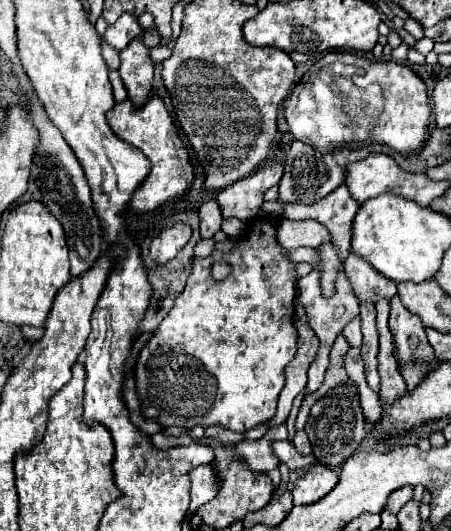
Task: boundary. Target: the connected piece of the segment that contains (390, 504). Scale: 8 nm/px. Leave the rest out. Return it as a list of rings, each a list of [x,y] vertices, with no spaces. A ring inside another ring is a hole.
[[[406,486],[406,488],[400,488],[400,490],[392,492],[384,508],[386,508],[386,510],[390,510],[390,512],[394,512],[394,514],[398,514],[398,510],[400,510],[406,502],[410,502],[410,500],[412,500],[412,492],[414,492],[414,488],[412,488],[412,486]]]

